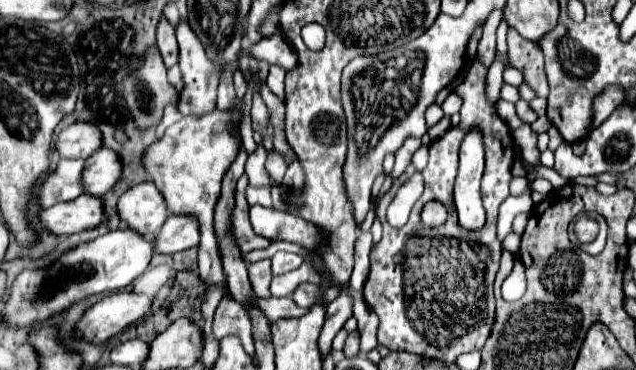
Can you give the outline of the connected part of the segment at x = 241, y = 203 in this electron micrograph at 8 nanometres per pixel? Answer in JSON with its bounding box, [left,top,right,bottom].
[233,177,273,253]

